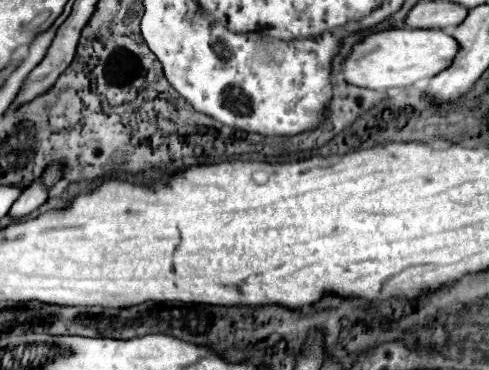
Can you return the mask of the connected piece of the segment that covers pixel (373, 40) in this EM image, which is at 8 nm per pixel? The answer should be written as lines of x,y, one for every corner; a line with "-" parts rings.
386,29
368,35
360,41
350,57
344,61
342,75
348,83
366,87
366,89
392,89
392,87
408,87
420,79
430,79
440,71
452,65
452,59
458,55
460,45
456,39
440,29

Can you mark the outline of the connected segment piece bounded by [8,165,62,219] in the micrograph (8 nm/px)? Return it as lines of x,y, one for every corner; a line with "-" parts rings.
52,165
48,167
48,175
42,175
42,179
38,179
36,183
32,183
28,189
22,191
22,195
16,199
16,203
10,207
8,217
14,219
22,219
26,215
30,215
34,209
38,209
46,199
48,199
48,189
58,181
62,167
60,165

